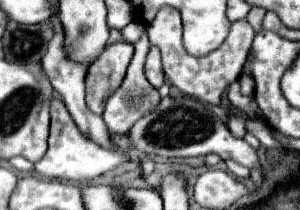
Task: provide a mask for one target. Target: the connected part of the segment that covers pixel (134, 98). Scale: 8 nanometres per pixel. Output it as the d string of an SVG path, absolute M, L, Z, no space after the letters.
M144 35L136 45L134 57L130 61L126 79L122 87L108 99L106 109L102 113L104 123L112 133L126 133L138 117L150 113L160 103L158 91L144 77L144 61L150 51L148 37Z

